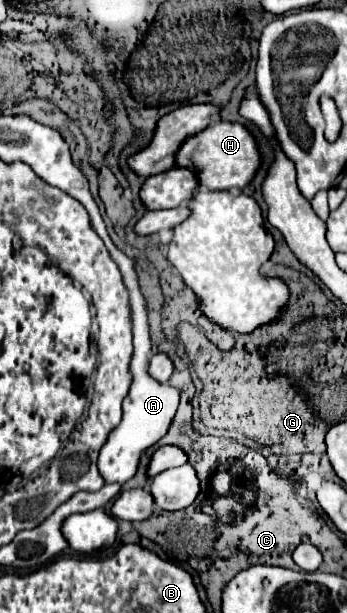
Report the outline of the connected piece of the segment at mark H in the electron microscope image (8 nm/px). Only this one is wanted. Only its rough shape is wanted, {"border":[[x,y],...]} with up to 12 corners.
{"border":[[213,122],[185,140],[177,166],[209,190],[241,190],[261,168],[255,136]]}

